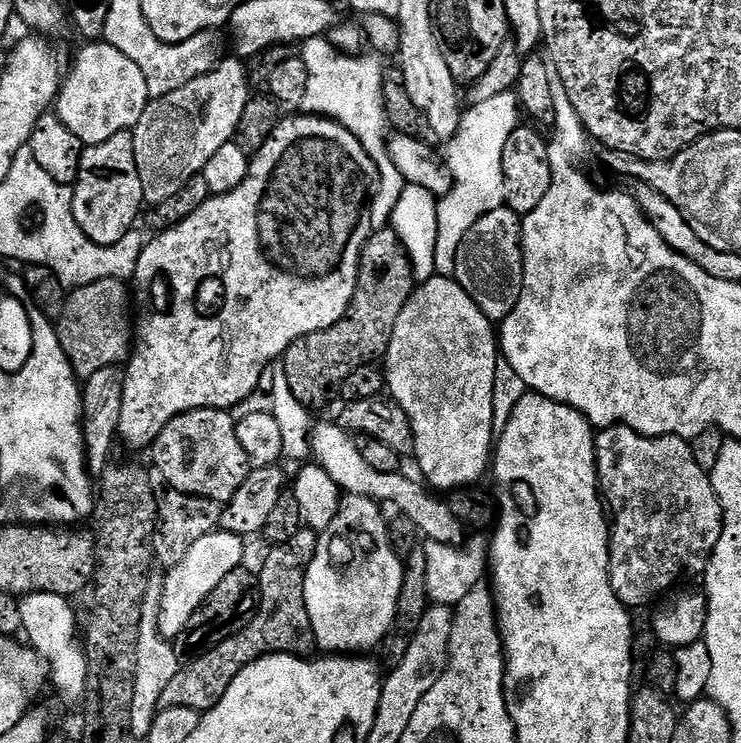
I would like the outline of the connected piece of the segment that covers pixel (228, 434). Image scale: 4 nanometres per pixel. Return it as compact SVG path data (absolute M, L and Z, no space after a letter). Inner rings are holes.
M195 408L174 418L152 443L150 455L156 463L155 471L164 475L169 489L217 500L221 506L238 494L238 486L246 482L250 471L246 450L238 442L236 420L223 408Z

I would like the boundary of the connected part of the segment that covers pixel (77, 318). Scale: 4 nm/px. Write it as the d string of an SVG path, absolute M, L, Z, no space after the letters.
M99 280L71 289L66 310L56 324L56 333L77 377L87 378L98 374L98 370L123 365L134 347L134 312L130 307L129 285L122 280Z

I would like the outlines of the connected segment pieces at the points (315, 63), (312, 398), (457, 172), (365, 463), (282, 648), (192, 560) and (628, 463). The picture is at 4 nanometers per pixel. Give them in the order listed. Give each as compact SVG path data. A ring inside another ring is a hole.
M337 23L326 37L316 37L303 41L300 52L301 59L306 62L306 70L310 74L307 82L305 101L301 111L305 115L324 116L339 120L356 133L358 142L375 161L377 169L395 168L388 153L388 140L384 131L389 131L390 121L388 109L384 106L384 73L386 65L379 55L369 52L358 58L344 52L356 52L365 47L366 37L359 27L352 24ZM356 112L362 120L356 120Z
M385 226L381 232L380 229L373 231L362 250L360 277L348 313L333 328L296 340L284 351L282 371L290 382L294 398L309 408L320 406L331 390L333 393L342 381L354 374L357 363L369 363L387 353L398 314L402 314L402 306L412 296L412 279L412 260L395 228Z
M515 91L473 104L461 115L459 130L446 144L446 163L452 176L452 189L437 206L435 275L455 277L458 246L462 246L462 238L466 238L470 226L474 226L478 218L490 214L490 210L505 207L502 150L506 150L506 141L510 139L510 134L514 134L521 120L522 109Z
M317 423L312 429L312 456L315 463L324 468L326 473L333 479L345 493L353 496L369 496L377 502L393 499L401 506L401 514L414 522L417 532L425 541L433 540L444 544L459 545L460 539L466 533L465 525L461 524L452 512L451 503L439 500L423 483L415 484L408 476L403 476L400 470L394 472L383 472L364 457L361 445L353 439L349 433L340 427L339 423L332 424Z
M301 527L300 531L281 539L280 544L258 568L260 582L260 609L256 611L254 622L243 631L226 638L222 646L214 646L210 654L202 654L196 660L189 660L181 672L176 672L168 680L168 685L160 692L160 708L193 708L201 714L209 712L230 690L230 682L246 666L250 666L263 656L275 656L284 652L287 656L311 657L317 651L314 626L304 601L306 574L316 553L317 533L311 528Z
M217 530L206 534L206 538L198 538L198 542L190 546L186 558L182 558L182 562L178 562L176 568L167 569L165 576L168 577L163 577L162 580L164 593L160 603L160 613L156 619L161 636L175 638L182 634L182 630L186 630L190 618L194 618L198 606L206 602L210 590L214 590L214 586L218 586L218 582L222 582L222 578L226 578L230 570L245 563L244 544L246 544L245 537Z
M613 426L607 431L600 430L595 433L596 438L596 470L599 476L598 483L602 489L602 500L610 513L610 551L612 553L612 585L618 594L624 594L629 588L627 599L636 600L640 592L648 592L651 588L657 588L662 592L671 584L684 580L687 576L703 577L708 570L708 562L712 558L712 551L718 546L718 538L724 529L724 511L720 505L718 494L712 485L712 476L702 470L694 460L692 446L689 441L681 436L643 436L633 428Z

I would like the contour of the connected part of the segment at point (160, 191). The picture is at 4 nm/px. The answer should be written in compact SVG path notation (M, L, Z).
M221 59L214 70L188 80L174 94L152 98L131 130L145 205L155 206L174 198L186 182L203 173L206 162L222 146L233 143L242 110L246 110L250 99L250 72L243 59L228 59Z

